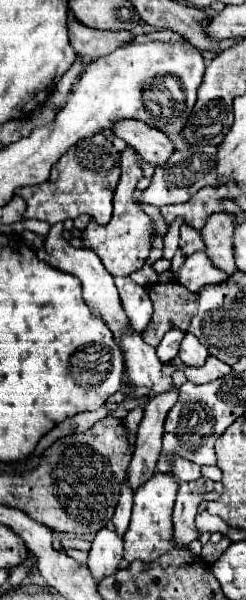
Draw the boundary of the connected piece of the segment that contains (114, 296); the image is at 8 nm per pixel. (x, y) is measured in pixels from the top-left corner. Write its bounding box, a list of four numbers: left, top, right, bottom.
[36,224,132,342]

